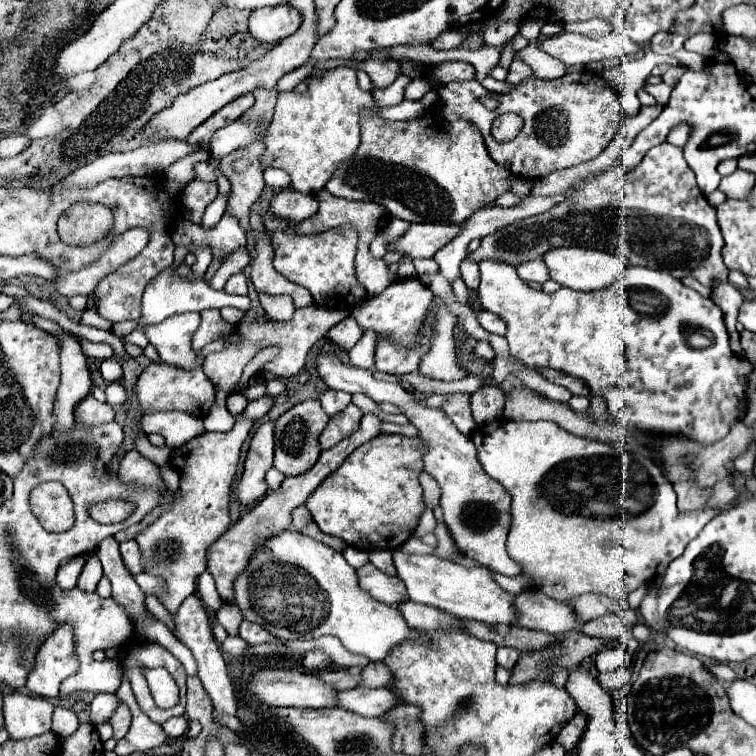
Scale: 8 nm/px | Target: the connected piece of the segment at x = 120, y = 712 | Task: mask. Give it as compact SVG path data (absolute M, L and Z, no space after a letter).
M117 704L113 716L109 718L109 724L113 726L113 738L115 740L121 740L127 730L129 730L129 724L131 724L131 712L125 704Z

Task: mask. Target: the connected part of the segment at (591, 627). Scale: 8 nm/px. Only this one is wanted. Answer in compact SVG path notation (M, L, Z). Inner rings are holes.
M607 614L607 616L595 618L595 620L591 620L591 622L585 622L581 630L583 630L587 636L613 640L613 638L623 636L629 628L627 628L627 624L625 624L617 614Z

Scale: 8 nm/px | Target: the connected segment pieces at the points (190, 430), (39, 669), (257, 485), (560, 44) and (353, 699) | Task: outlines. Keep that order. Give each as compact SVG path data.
M177 410L154 413L145 418L148 418L145 419L147 434L161 434L165 438L167 446L173 450L205 432L203 418L197 418L197 416Z
M61 624L37 652L35 666L29 672L27 688L43 698L59 696L59 684L77 672L77 652L73 626Z
M265 422L251 438L251 446L245 458L245 472L237 484L237 498L241 504L253 504L267 494L265 472L273 466L275 424Z
M559 34L537 42L537 48L547 52L549 56L573 66L573 64L589 64L593 60L603 60L601 44L597 40L585 38L581 34Z
M351 688L337 692L337 706L361 716L381 716L381 712L387 712L395 704L399 704L399 698L391 688Z

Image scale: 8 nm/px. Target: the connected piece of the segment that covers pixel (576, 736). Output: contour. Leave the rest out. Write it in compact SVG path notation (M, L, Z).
M575 714L573 720L569 720L569 724L559 732L557 740L561 740L561 746L567 752L571 752L579 744L585 726L587 726L587 716L585 714Z

